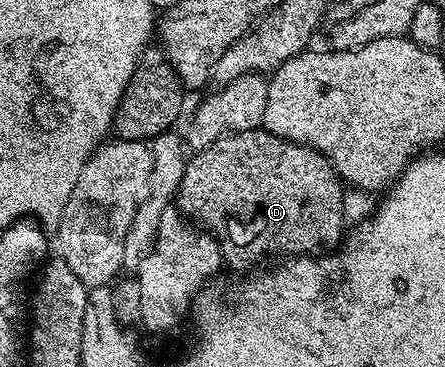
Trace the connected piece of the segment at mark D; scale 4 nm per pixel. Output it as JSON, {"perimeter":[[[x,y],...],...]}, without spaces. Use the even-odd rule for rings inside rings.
{"perimeter":[[[258,128],[228,134],[226,138],[215,140],[215,144],[206,150],[196,151],[186,161],[181,187],[175,195],[175,206],[198,227],[212,232],[226,243],[229,241],[230,246],[224,247],[223,258],[228,265],[230,262],[237,266],[240,262],[261,262],[268,254],[320,256],[336,251],[343,240],[341,228],[346,225],[343,218],[345,191],[335,168],[318,150]]]}

